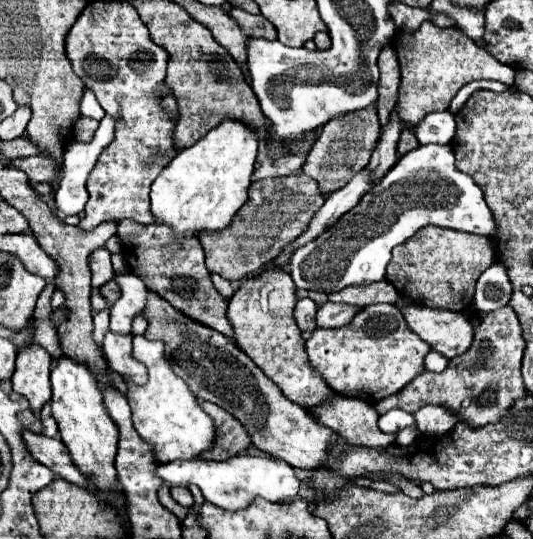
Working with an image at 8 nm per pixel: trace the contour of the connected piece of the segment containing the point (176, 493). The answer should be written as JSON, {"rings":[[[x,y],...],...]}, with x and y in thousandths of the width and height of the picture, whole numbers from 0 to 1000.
{"rings":[[[319,904],[319,918],[330,933],[338,933],[349,944],[356,944],[364,937],[364,922],[360,922],[353,904]]]}

